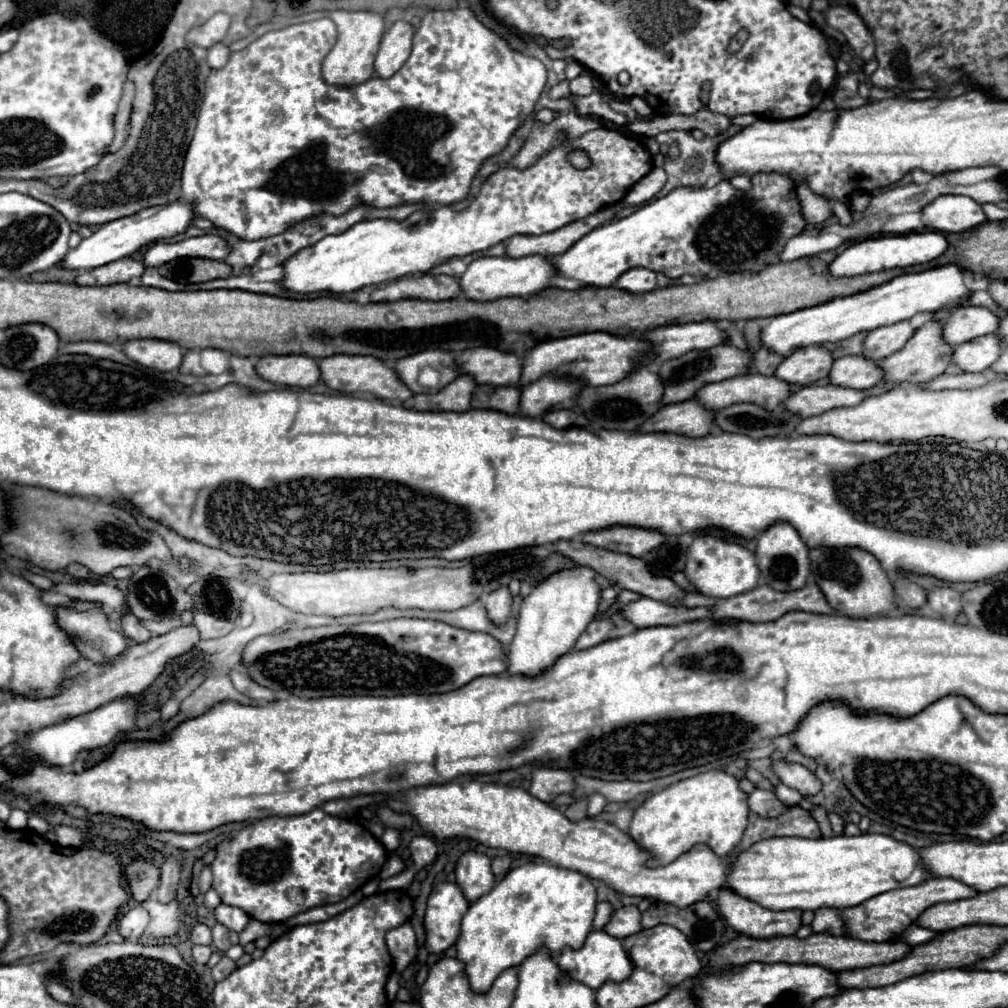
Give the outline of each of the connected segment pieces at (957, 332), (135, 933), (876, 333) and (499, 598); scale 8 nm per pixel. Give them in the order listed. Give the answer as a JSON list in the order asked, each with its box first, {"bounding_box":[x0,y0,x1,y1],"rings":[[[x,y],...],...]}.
[{"bounding_box":[944,304,1000,346],"rings":[[[964,304],[956,308],[944,322],[944,340],[952,346],[970,342],[978,336],[994,334],[1000,328],[1000,318],[982,306]]]},{"bounding_box":[118,908,150,938],"rings":[[[132,908],[128,914],[120,916],[118,918],[118,932],[124,936],[124,938],[138,938],[142,936],[142,932],[146,930],[150,922],[150,916],[148,916],[148,910],[144,908]]]},{"bounding_box":[862,320,916,360],"rings":[[[908,320],[876,328],[876,330],[868,332],[862,354],[870,360],[888,358],[894,352],[902,350],[904,344],[914,336],[914,332],[916,332],[916,328],[912,328],[912,324]]]},{"bounding_box":[480,586,512,624],"rings":[[[500,586],[494,592],[482,594],[480,600],[484,602],[492,622],[496,622],[496,624],[506,622],[506,618],[510,616],[510,604],[512,604],[512,594],[510,594],[508,586]]]}]

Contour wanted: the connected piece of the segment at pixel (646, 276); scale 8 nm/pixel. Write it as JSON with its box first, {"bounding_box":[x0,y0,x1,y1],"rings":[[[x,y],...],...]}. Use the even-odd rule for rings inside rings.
{"bounding_box":[614,268,656,294],"rings":[[[632,268],[632,270],[624,272],[614,286],[616,288],[620,286],[620,290],[638,292],[638,294],[652,292],[656,288],[656,274],[648,268]]]}

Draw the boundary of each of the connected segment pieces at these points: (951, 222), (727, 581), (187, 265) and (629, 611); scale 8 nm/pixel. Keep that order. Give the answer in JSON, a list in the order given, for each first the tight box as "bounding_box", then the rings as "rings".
[{"bounding_box":[922,196,986,232],"rings":[[[938,196],[922,208],[922,224],[938,232],[964,232],[986,222],[986,216],[968,196]]]},{"bounding_box":[684,534,760,598],"rings":[[[712,534],[694,536],[694,542],[690,544],[686,554],[684,574],[700,594],[706,594],[712,598],[730,598],[730,596],[750,592],[758,586],[758,580],[760,580],[754,552],[746,550],[738,542],[732,542],[722,536],[712,536]]]},{"bounding_box":[158,258,232,282],"rings":[[[180,258],[158,268],[162,276],[176,282],[208,282],[214,278],[232,276],[232,268],[222,260],[206,260],[206,258]]]},{"bounding_box":[618,598,710,628],"rings":[[[640,598],[636,602],[630,602],[622,606],[618,612],[622,612],[622,618],[634,624],[636,628],[652,628],[652,626],[672,626],[678,622],[692,622],[692,620],[704,620],[710,616],[710,610],[706,608],[682,608],[682,606],[670,606],[658,600]]]}]

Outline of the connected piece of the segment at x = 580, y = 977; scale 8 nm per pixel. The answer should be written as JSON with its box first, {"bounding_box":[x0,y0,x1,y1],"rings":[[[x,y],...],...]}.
{"bounding_box":[556,930,632,990],"rings":[[[596,930],[590,932],[584,946],[580,950],[570,950],[566,948],[558,958],[556,964],[560,968],[562,974],[566,974],[568,978],[586,984],[592,990],[598,990],[600,986],[604,986],[606,982],[624,982],[630,972],[632,972],[632,962],[626,954],[626,950],[622,948],[622,942],[610,934],[606,934],[604,930]]]}

